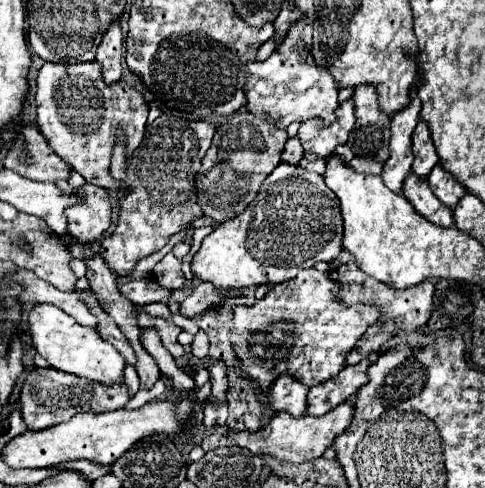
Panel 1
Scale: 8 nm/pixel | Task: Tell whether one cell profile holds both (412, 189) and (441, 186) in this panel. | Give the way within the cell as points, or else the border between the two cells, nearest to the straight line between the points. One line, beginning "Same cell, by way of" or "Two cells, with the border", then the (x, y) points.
Two cells, with the border (426, 178), (435, 197), (452, 210)

